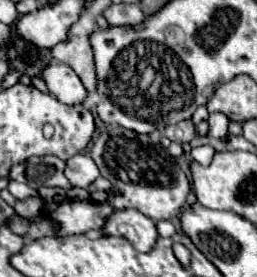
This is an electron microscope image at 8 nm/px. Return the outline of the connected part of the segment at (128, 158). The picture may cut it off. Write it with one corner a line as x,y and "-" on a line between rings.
112,127
110,131
104,131
104,133
98,135
98,139
94,141
94,145
90,149
90,157
98,165
100,175
106,177
112,183
112,189
110,189
112,193
102,203
108,203
108,205
112,205
116,209
134,207
134,209
138,209
140,213
144,213
146,217
150,217
154,221
172,219
172,217
178,215
180,207
186,205
186,195
190,193
188,177
180,171
178,161
174,157
170,157
170,153
156,139
152,139
150,135
140,135
140,133
122,129
122,127

